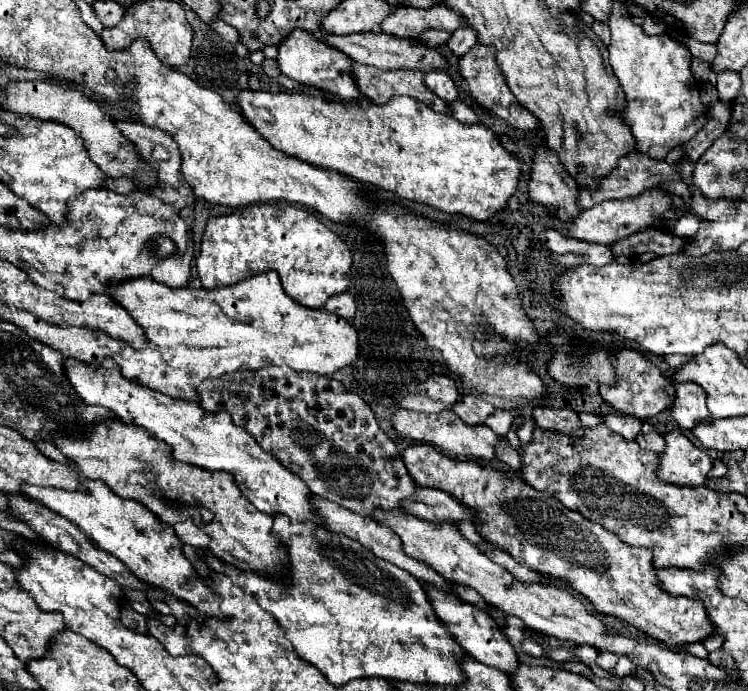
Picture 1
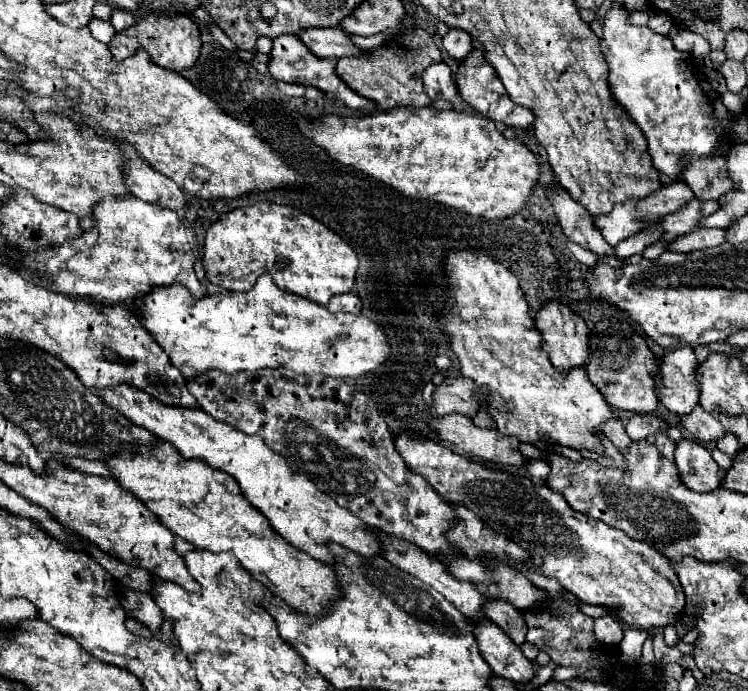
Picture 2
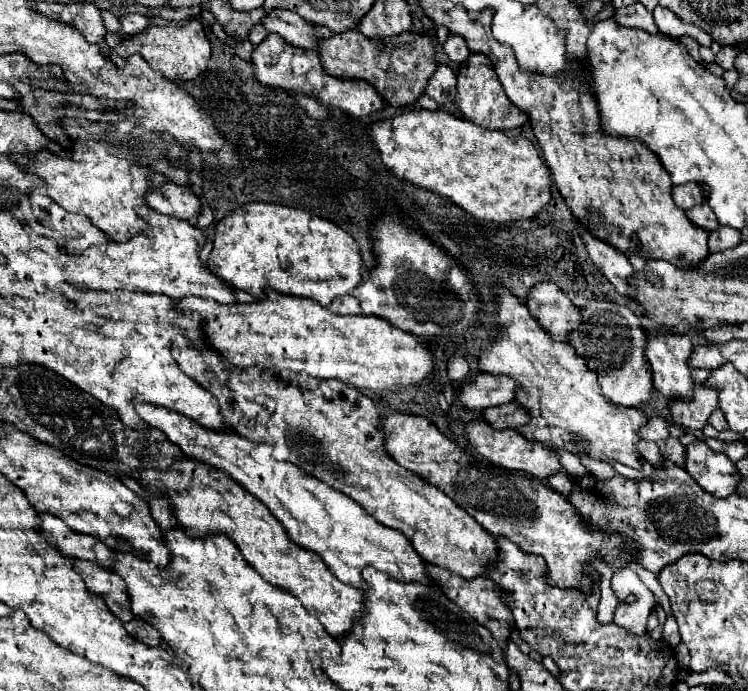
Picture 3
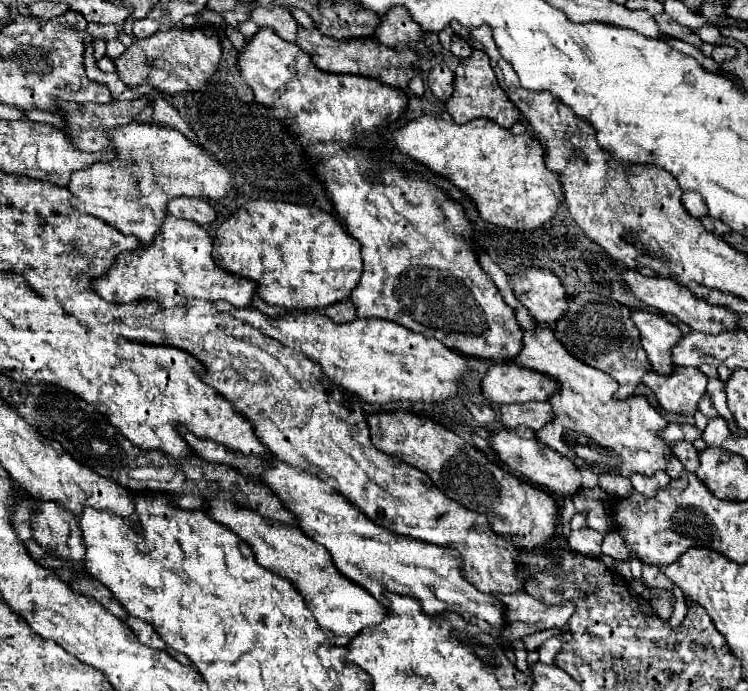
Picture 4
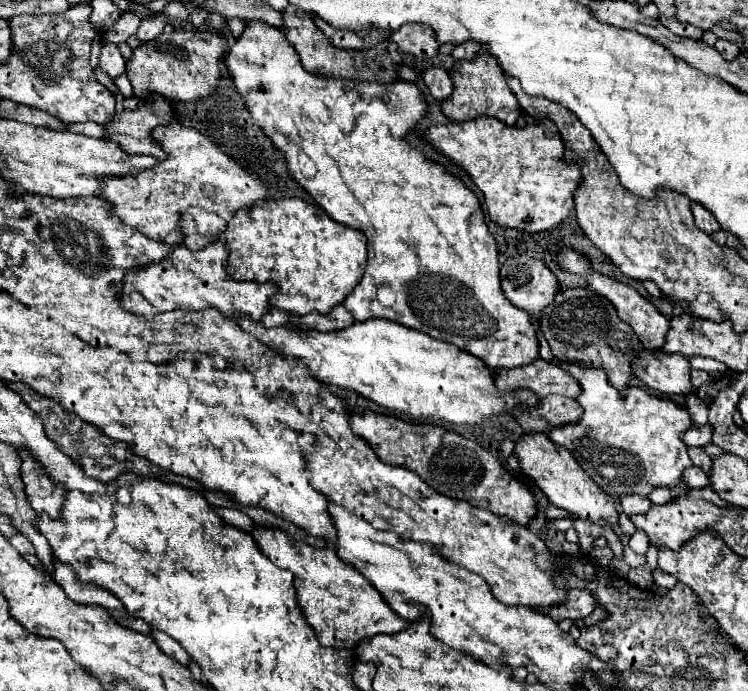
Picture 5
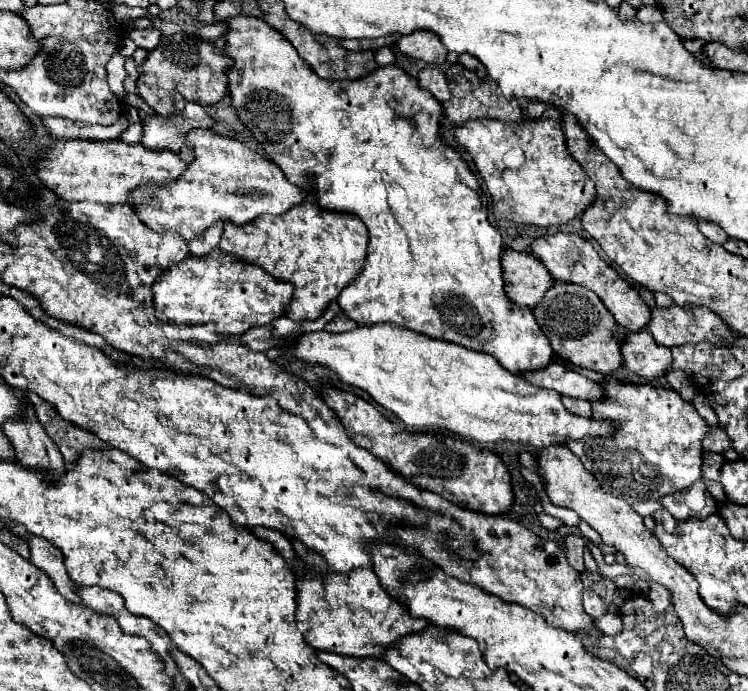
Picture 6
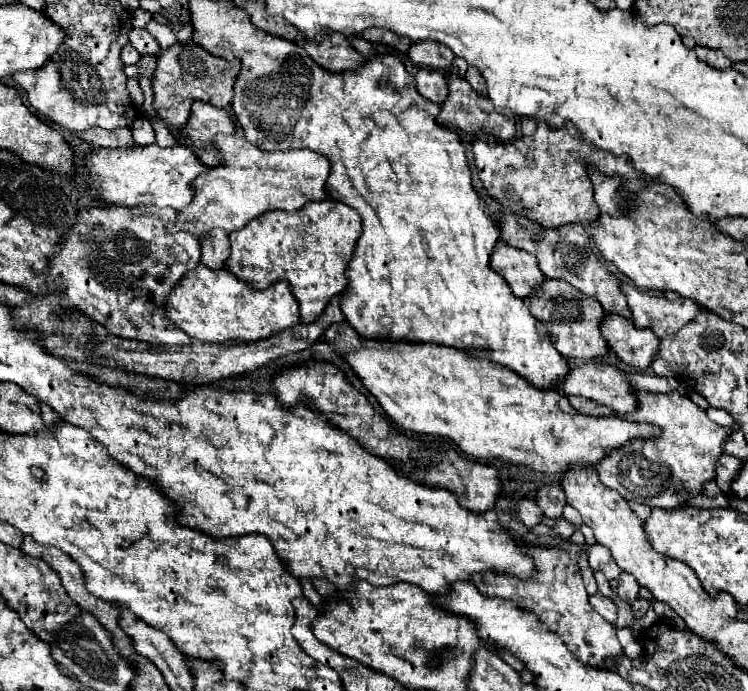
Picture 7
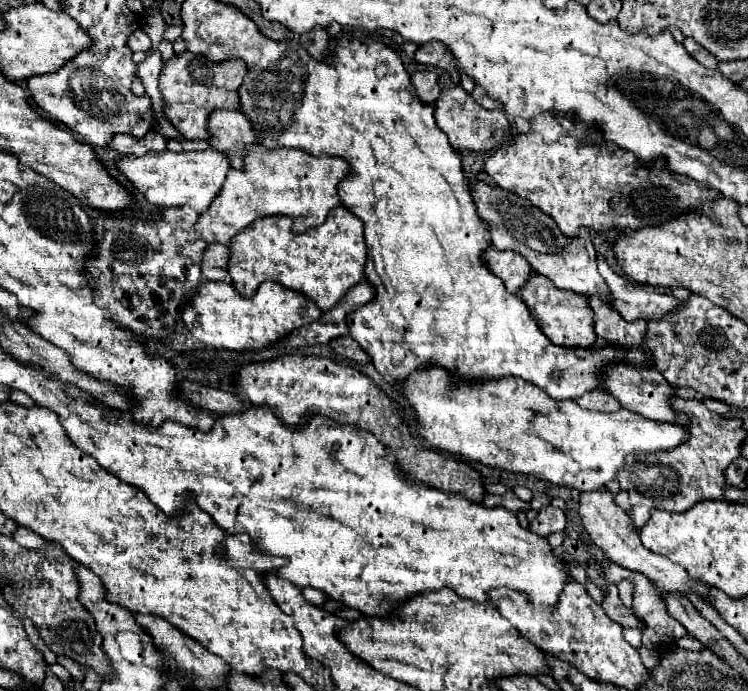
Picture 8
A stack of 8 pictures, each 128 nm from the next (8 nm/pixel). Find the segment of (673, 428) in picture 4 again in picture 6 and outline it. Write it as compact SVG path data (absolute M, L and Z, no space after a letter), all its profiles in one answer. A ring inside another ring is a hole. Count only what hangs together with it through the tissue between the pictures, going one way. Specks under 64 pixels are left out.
M710 426L710 434L702 440L702 446L708 452L718 452L720 454L720 452L724 452L724 450L730 448L730 440L728 440L728 434L720 432L720 428Z

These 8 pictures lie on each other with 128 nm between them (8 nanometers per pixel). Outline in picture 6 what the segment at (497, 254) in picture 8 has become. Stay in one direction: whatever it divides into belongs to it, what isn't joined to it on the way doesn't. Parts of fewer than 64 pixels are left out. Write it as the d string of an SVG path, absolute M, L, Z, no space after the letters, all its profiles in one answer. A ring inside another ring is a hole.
M516 250L502 252L502 272L506 296L526 308L536 308L554 284L554 278L538 258Z

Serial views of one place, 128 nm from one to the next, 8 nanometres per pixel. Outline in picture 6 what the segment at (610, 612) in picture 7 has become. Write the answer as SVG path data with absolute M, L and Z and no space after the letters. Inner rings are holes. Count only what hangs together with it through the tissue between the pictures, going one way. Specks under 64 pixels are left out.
M584 590L584 612L588 616L594 616L594 618L600 618L606 614L606 606L604 602L600 600L598 594L594 594L592 590Z

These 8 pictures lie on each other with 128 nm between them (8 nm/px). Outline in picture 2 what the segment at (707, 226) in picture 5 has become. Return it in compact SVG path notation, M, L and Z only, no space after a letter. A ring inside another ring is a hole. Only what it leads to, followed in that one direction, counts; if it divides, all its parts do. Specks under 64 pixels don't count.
M672 182L668 186L662 186L658 188L656 192L648 194L646 198L642 200L626 200L622 204L616 204L614 210L610 214L600 214L594 218L594 228L600 230L600 234L604 236L604 240L610 244L610 246L616 246L620 240L636 234L636 232L642 232L646 230L650 224L654 224L658 218L670 214L670 212L676 212L680 210L682 206L688 204L688 200L692 200L694 194L692 190L684 184L684 182Z

